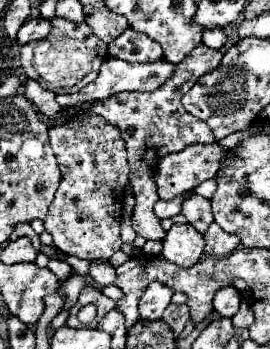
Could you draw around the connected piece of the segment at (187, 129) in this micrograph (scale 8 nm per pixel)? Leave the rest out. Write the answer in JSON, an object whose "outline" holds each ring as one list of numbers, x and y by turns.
{"outline":[[200,42,180,64,176,64,172,76,162,86,158,86,154,92,122,92,122,94,114,94,112,98,104,102,96,102,86,108,86,116,102,116,108,124,120,130,120,136,126,142,128,162,130,162,130,186,132,186,134,200,136,200,134,214,132,214,132,228,138,236,146,240,164,240,166,236,166,232,160,226,160,218,154,214,154,204,160,200,156,192,156,180,154,180,160,160,172,152,184,150,190,144,214,144,216,142,208,124,188,114,180,100,196,84,200,76,220,66,222,56,224,54,220,50,212,50]]}

